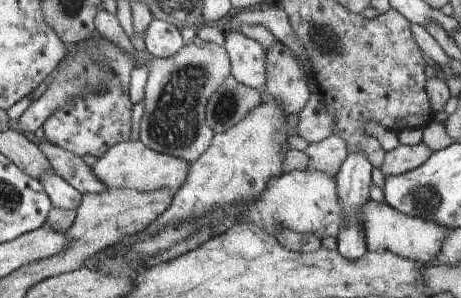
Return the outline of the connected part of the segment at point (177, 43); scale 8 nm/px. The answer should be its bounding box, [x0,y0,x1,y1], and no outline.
[144,19,183,57]

